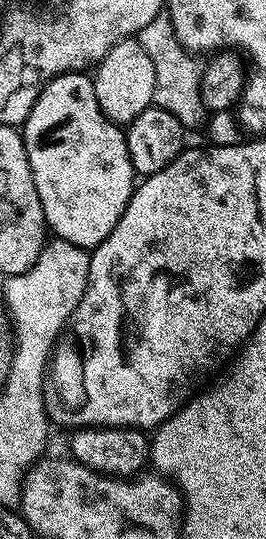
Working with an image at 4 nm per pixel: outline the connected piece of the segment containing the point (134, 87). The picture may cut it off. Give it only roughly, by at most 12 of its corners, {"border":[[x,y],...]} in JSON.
{"border":[[119,41],[94,66],[101,111],[120,127],[155,99],[153,59]]}

